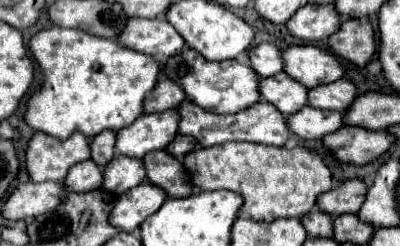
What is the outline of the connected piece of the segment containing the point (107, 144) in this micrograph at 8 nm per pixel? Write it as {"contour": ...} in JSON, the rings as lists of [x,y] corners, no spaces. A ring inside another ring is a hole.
{"contour":[[[103,131],[91,139],[91,159],[97,165],[105,165],[115,155],[115,131]]]}

